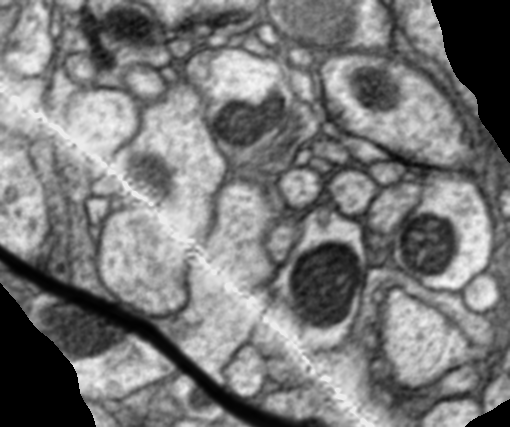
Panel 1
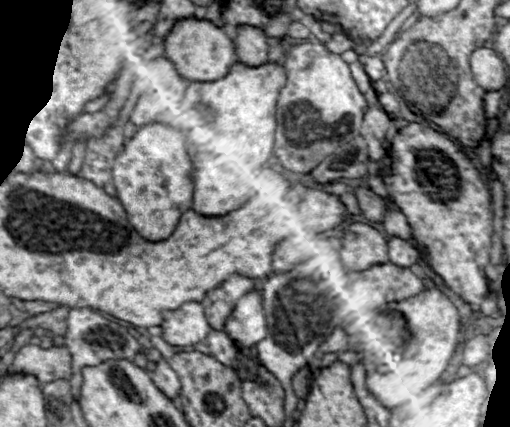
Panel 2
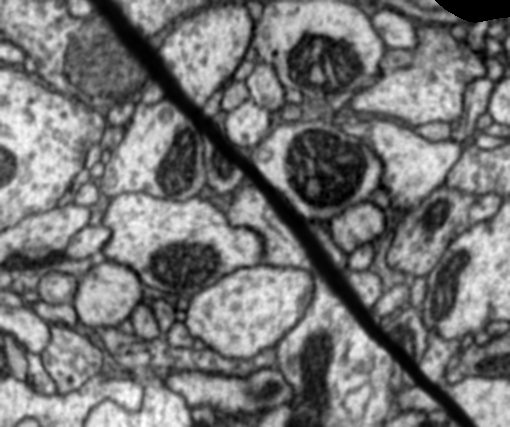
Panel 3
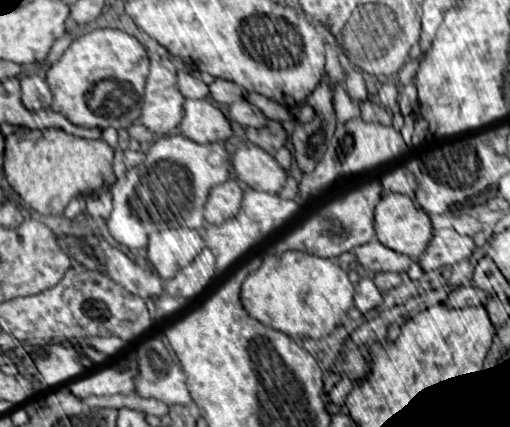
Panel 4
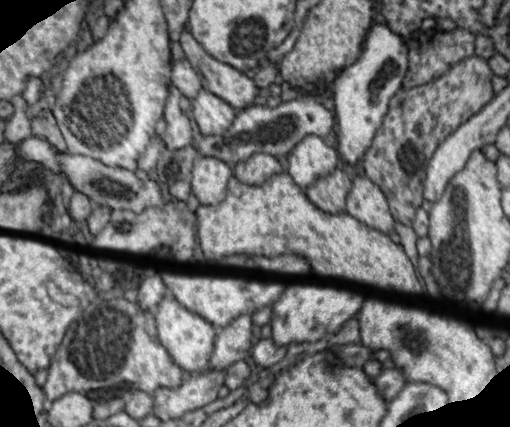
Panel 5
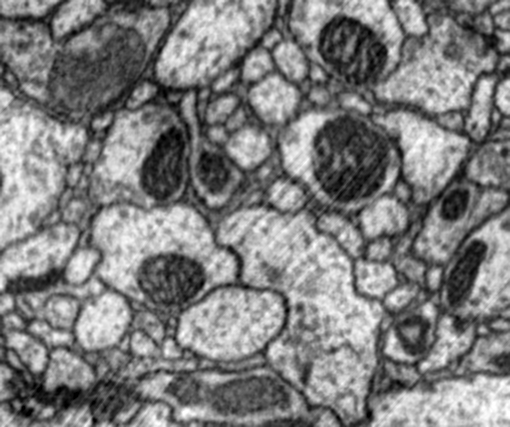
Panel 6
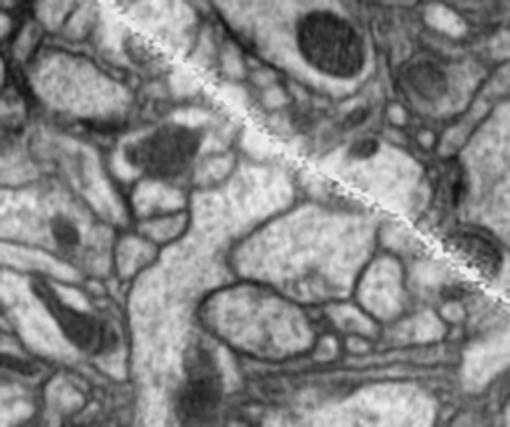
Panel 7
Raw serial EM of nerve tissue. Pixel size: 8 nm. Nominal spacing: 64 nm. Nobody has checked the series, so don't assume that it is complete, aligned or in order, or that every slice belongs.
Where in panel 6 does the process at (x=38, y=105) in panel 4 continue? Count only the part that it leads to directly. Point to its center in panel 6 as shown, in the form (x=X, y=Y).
(x=410, y=12)

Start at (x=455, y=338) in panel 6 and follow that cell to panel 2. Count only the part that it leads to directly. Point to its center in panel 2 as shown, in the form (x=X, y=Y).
(x=53, y=363)

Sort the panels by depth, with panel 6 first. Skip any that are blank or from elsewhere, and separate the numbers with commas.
6, 3, 1, 2, 4, 7, 5

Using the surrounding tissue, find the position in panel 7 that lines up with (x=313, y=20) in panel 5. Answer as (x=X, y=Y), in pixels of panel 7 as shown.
(x=84, y=66)

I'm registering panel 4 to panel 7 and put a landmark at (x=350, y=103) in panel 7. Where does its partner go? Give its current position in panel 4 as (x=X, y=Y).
(x=316, y=98)

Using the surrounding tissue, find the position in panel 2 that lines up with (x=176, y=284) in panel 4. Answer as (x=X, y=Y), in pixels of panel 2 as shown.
(x=221, y=320)

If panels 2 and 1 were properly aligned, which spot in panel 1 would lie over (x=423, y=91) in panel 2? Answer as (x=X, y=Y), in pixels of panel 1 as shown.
(x=320, y=20)

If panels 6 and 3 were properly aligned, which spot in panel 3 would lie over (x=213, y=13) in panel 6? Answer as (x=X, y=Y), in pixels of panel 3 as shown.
(x=189, y=53)

